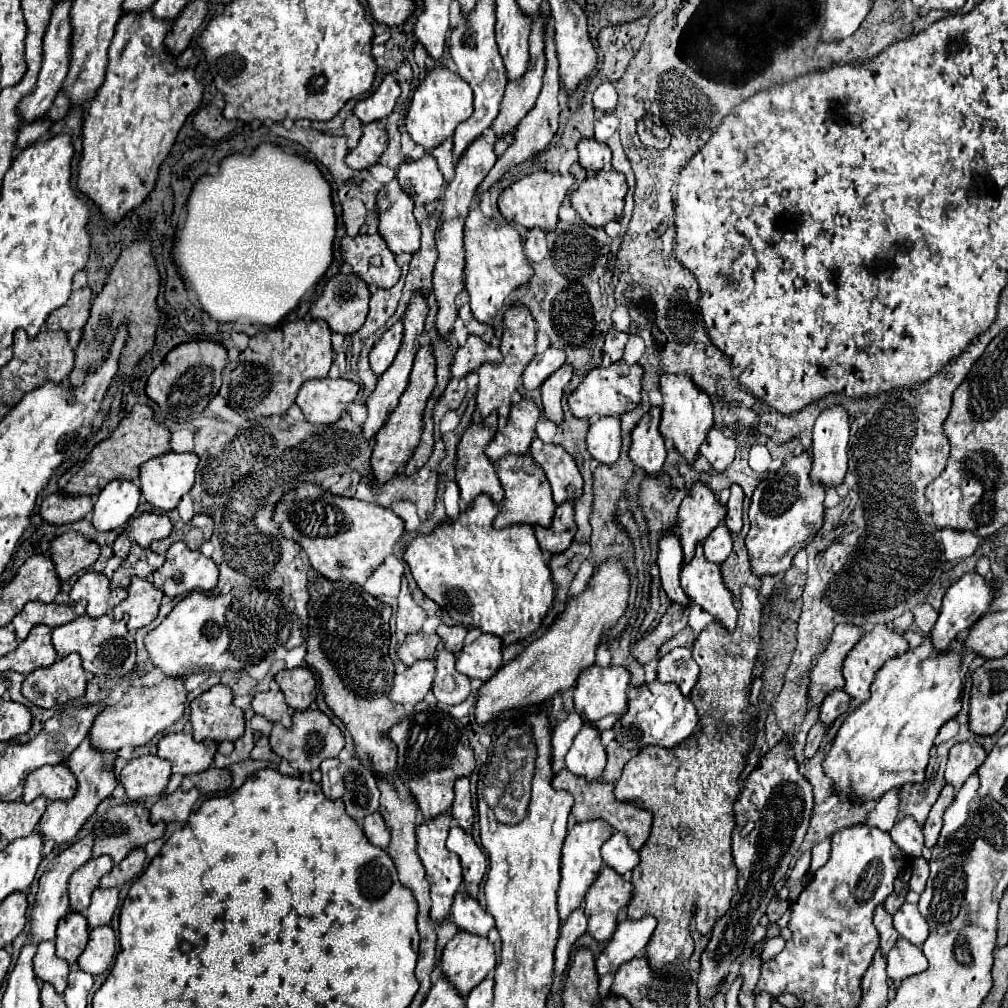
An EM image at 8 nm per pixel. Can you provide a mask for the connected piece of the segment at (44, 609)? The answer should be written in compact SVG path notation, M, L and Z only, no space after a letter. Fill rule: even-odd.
M27 603L23 611L11 621L15 635L19 641L27 637L27 633L35 625L47 625L47 627L59 627L63 623L73 621L77 615L73 607L69 605L57 605L57 603Z

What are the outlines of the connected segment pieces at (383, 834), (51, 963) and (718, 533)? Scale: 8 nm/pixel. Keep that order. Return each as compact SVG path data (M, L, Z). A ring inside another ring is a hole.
M371 813L371 815L367 815L365 821L363 821L363 831L365 831L367 839L369 839L373 845L381 847L381 849L385 849L385 847L387 847L387 841L391 841L391 833L387 833L387 829L385 829L385 825L383 825L381 813Z
M41 941L37 945L37 953L33 957L33 967L35 975L51 983L59 995L63 995L67 987L67 975L69 975L69 965L55 955L55 943L53 941Z
M719 525L717 529L711 531L711 535L707 535L707 539L703 541L703 549L705 549L705 557L711 563L721 565L729 553L731 553L731 533L725 525Z

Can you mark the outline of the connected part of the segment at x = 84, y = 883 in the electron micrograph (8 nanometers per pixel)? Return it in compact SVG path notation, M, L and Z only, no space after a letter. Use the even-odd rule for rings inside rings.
M101 855L81 865L69 877L69 911L83 913L91 903L91 893L99 885L99 879L113 867L111 857Z

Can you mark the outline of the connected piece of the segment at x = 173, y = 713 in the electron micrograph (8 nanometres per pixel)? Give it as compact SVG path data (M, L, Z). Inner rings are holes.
M165 677L161 683L153 687L129 687L129 691L117 701L107 705L97 717L89 731L91 743L97 745L101 751L119 751L125 745L145 745L157 733L171 727L175 721L181 719L185 711L187 689L183 677Z

